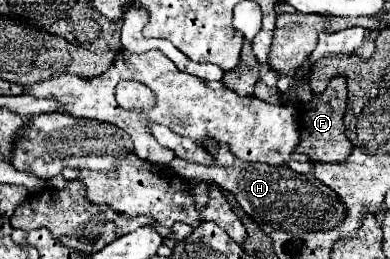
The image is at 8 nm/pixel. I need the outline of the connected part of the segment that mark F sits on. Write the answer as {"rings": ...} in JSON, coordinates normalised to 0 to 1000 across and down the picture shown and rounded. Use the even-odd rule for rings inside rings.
{"rings":[[[885,297],[849,305],[828,359],[803,359],[797,390],[769,398],[772,560],[767,560],[762,591],[782,591],[797,622],[823,622],[823,629],[890,622],[890,598],[905,583],[905,560],[885,529],[885,490],[879,490],[885,421],[890,421]]]}

